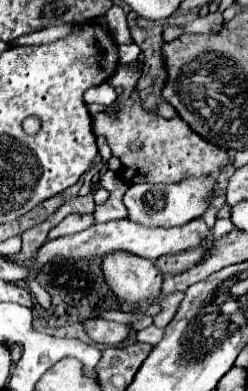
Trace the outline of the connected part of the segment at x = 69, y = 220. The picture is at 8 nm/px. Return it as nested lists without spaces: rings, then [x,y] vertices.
[[[68,215],[64,217],[64,221],[60,225],[56,225],[50,233],[48,233],[48,239],[58,239],[62,235],[72,235],[72,233],[78,233],[78,231],[84,231],[88,229],[90,225],[94,225],[94,215]]]

